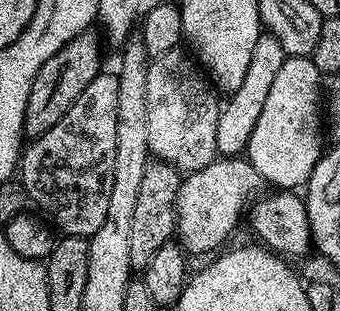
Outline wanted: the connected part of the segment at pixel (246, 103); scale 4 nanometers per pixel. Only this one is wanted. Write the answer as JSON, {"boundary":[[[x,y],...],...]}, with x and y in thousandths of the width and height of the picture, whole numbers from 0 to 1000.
{"boundary":[[[771,103],[762,129],[750,129],[750,154],[738,167],[738,209],[715,244],[715,270],[691,299],[659,318],[644,360],[644,399],[632,399],[632,463],[641,498],[709,502],[732,479],[738,424],[750,424],[750,399],[762,389],[762,360],[774,360],[774,334],[791,328],[797,309],[797,267],[835,225],[844,177],[832,141],[809,129],[809,116],[788,103]]]}

